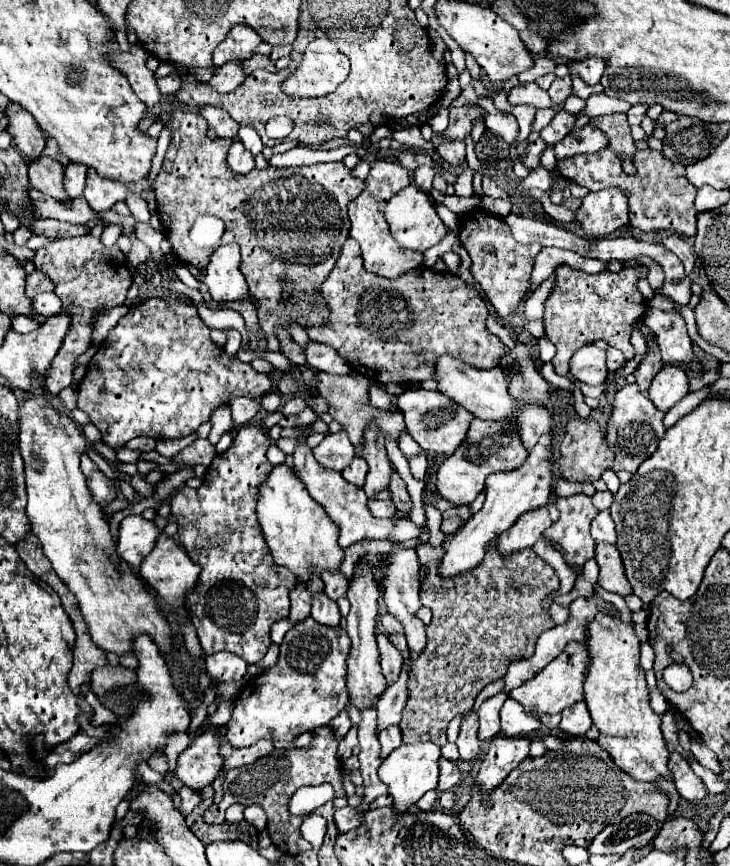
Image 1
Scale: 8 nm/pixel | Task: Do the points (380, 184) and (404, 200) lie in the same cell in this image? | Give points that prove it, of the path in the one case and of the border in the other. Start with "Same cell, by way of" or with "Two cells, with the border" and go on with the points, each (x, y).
Two cells, with the border (412, 183), (392, 196), (392, 199), (386, 204), (385, 217), (397, 245), (423, 253)

